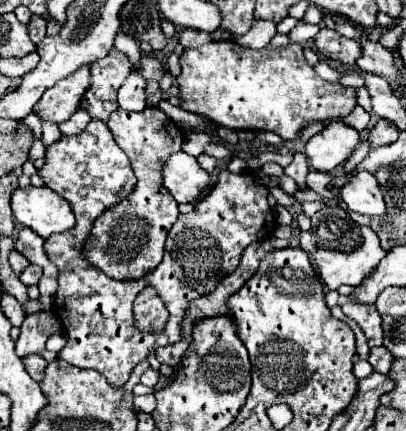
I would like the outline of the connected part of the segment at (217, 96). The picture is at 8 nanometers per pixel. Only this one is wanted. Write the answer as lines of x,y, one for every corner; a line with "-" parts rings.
207,42
199,48
185,50
181,56
181,68
183,72
177,78
177,82
181,88
183,108
231,130
269,130
279,134
283,140
293,140
309,122
343,118
357,106
355,88
343,88
341,84
333,84
319,78
313,66
305,62
301,44
289,44
283,48
267,46
263,50
251,50
241,48
235,42

